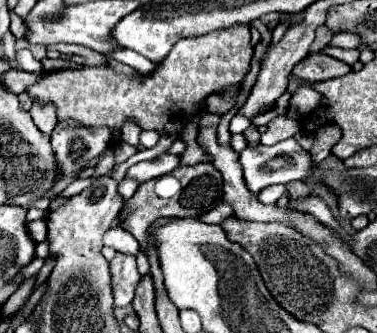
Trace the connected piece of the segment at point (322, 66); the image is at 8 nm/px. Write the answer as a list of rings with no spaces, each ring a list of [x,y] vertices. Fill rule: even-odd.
[[[317,52],[317,54],[309,54],[305,60],[297,62],[293,68],[293,76],[303,78],[307,82],[321,82],[321,80],[345,76],[349,70],[351,70],[349,64]]]

